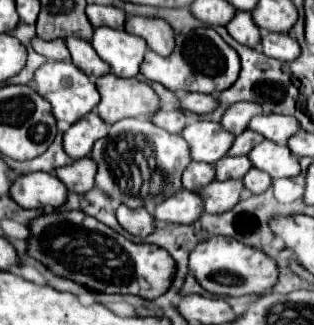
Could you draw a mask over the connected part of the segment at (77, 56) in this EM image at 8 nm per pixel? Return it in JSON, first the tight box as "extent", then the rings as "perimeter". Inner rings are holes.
{"extent":[63,36,107,80],"perimeter":[[[67,36],[63,40],[71,54],[71,62],[77,68],[81,68],[91,80],[107,74],[107,64],[103,60],[99,60],[99,56],[95,54],[95,50],[91,50],[91,44],[87,40],[77,38],[77,36]]]}

